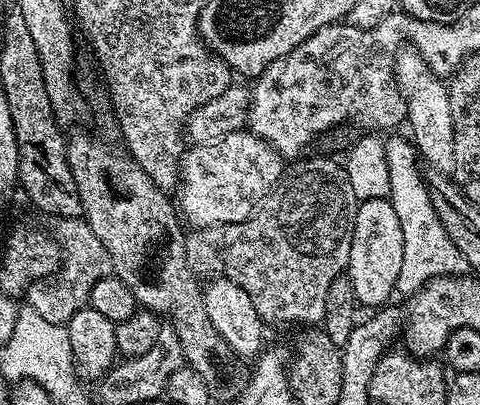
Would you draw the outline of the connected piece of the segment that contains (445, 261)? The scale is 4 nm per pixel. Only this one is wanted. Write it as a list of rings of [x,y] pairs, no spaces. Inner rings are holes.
[[[401,137],[388,138],[385,141],[386,161],[389,169],[390,191],[387,198],[392,203],[403,231],[403,267],[400,268],[396,292],[412,295],[420,291],[436,277],[450,277],[462,272],[464,261],[461,252],[451,242],[447,231],[439,223],[430,201],[428,186],[419,166],[416,148],[410,140]]]

